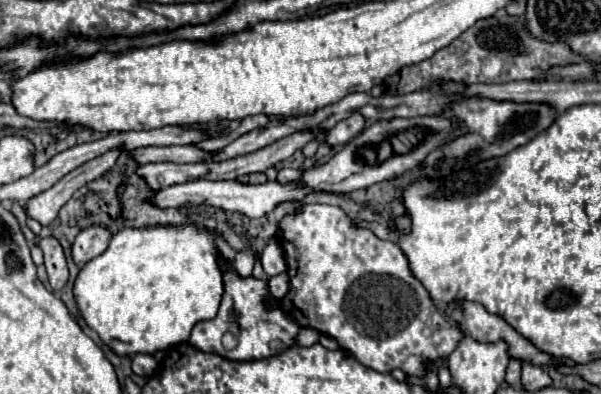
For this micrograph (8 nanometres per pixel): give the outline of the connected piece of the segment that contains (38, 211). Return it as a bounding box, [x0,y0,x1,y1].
[24,150,120,226]

